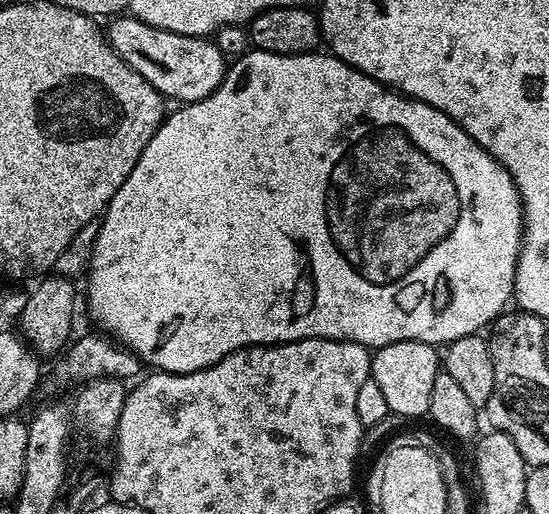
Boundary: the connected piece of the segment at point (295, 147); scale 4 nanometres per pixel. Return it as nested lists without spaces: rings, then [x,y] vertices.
[[[255,48],[248,53],[239,55],[229,65],[224,73],[224,82],[210,96],[197,102],[181,105],[179,110],[173,110],[161,122],[158,132],[150,136],[150,144],[138,156],[138,164],[126,176],[122,188],[114,192],[114,196],[104,207],[102,217],[98,222],[98,236],[94,240],[92,259],[88,264],[86,281],[88,281],[88,310],[96,322],[101,322],[103,329],[132,350],[141,360],[148,362],[157,371],[166,374],[189,374],[202,368],[212,366],[235,350],[247,350],[250,346],[274,346],[281,342],[297,342],[303,338],[333,338],[343,342],[357,342],[369,348],[389,346],[395,342],[414,340],[425,342],[440,348],[458,340],[460,337],[480,334],[489,324],[505,313],[506,307],[513,301],[516,288],[516,265],[520,255],[520,243],[524,241],[524,203],[520,201],[520,193],[510,176],[510,172],[490,152],[479,146],[476,139],[471,138],[457,122],[446,116],[436,106],[421,102],[419,98],[410,98],[403,92],[389,88],[383,82],[375,82],[361,70],[347,66],[341,58],[331,52],[309,52],[307,54],[275,54]]]

